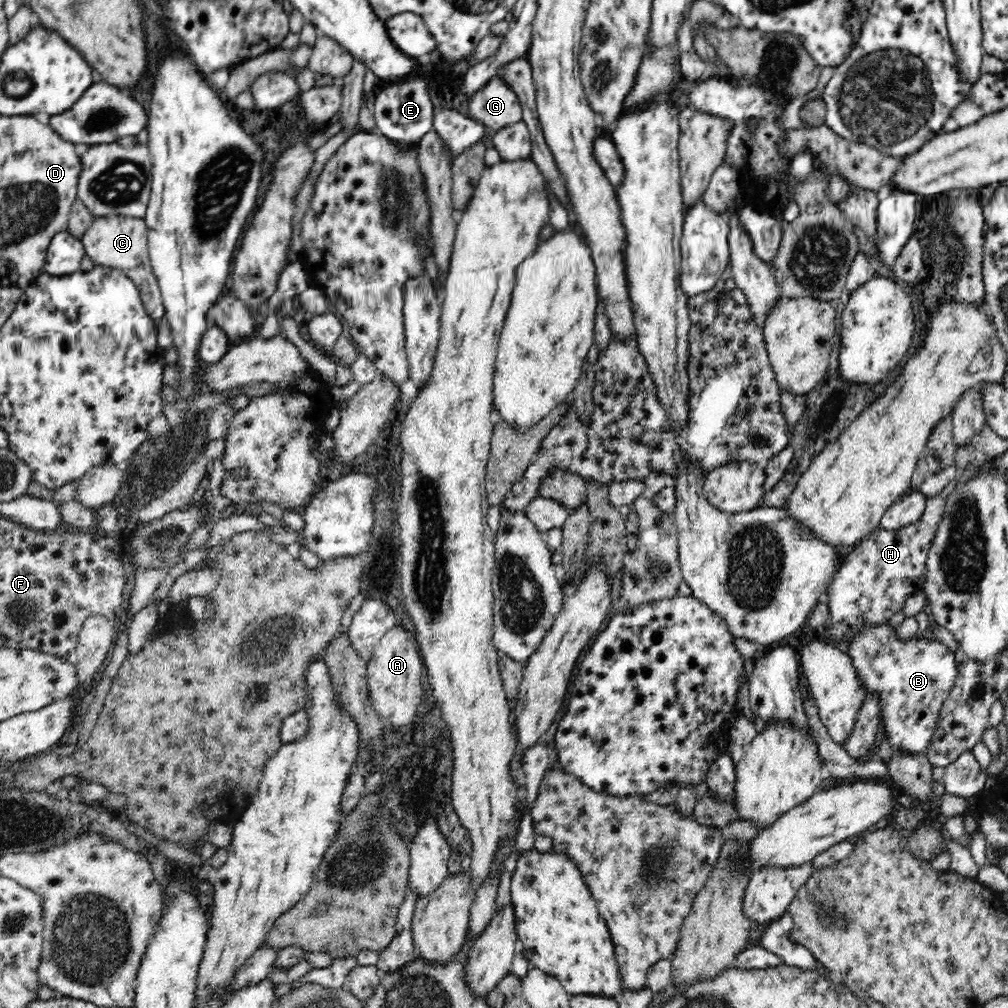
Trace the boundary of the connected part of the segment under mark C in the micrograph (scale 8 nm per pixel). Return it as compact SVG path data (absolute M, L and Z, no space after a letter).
M128 216L96 217L81 242L94 264L121 270L130 280L134 281L150 318L163 316L161 294L147 251L148 228L144 219Z

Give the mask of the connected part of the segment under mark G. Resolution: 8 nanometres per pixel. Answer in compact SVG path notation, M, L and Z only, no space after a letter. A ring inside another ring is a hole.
M497 76L478 90L467 106L469 118L484 125L492 136L523 121L523 109L516 93Z

